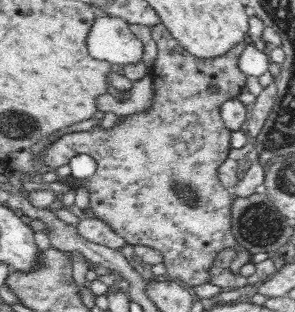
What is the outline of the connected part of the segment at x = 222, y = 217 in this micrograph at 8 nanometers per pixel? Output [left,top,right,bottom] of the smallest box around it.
[37,21,252,286]

